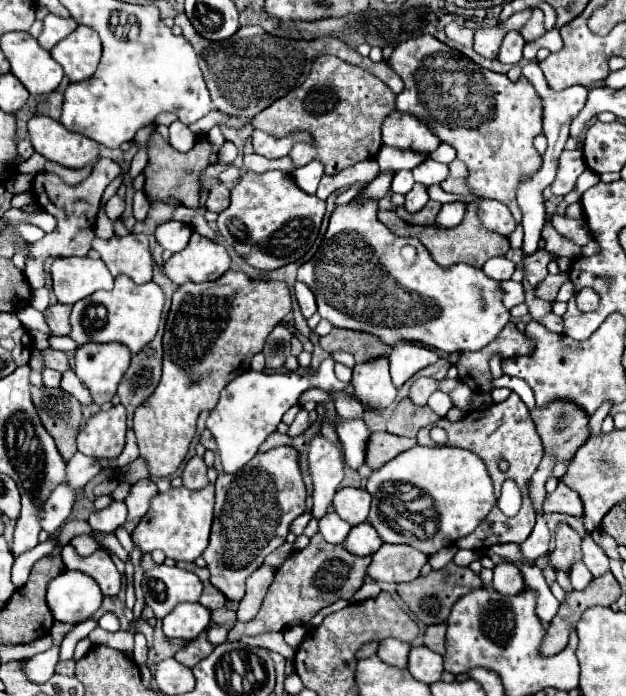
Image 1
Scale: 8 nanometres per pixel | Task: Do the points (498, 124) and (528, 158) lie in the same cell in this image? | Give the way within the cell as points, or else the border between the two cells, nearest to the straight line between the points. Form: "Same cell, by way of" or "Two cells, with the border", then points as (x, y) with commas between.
Same cell, by way of (517, 144)

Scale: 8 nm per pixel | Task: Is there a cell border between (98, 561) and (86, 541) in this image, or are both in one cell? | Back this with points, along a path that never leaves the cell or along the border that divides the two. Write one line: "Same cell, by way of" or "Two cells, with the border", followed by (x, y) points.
Two cells, with the border (69, 544), (82, 557), (90, 556), (98, 550), (99, 546)

